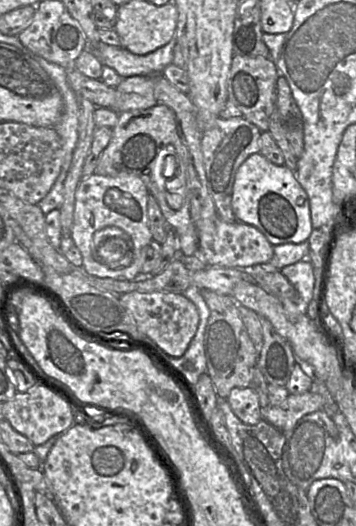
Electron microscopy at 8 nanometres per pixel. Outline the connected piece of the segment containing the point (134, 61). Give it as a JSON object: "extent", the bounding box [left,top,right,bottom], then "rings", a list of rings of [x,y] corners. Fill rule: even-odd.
{"extent":[86,28,175,78],"rings":[[[113,28],[98,32],[97,46],[88,44],[86,50],[95,55],[103,66],[114,69],[122,78],[161,74],[172,63],[175,37],[149,54],[136,55],[121,46],[119,35]]]}

